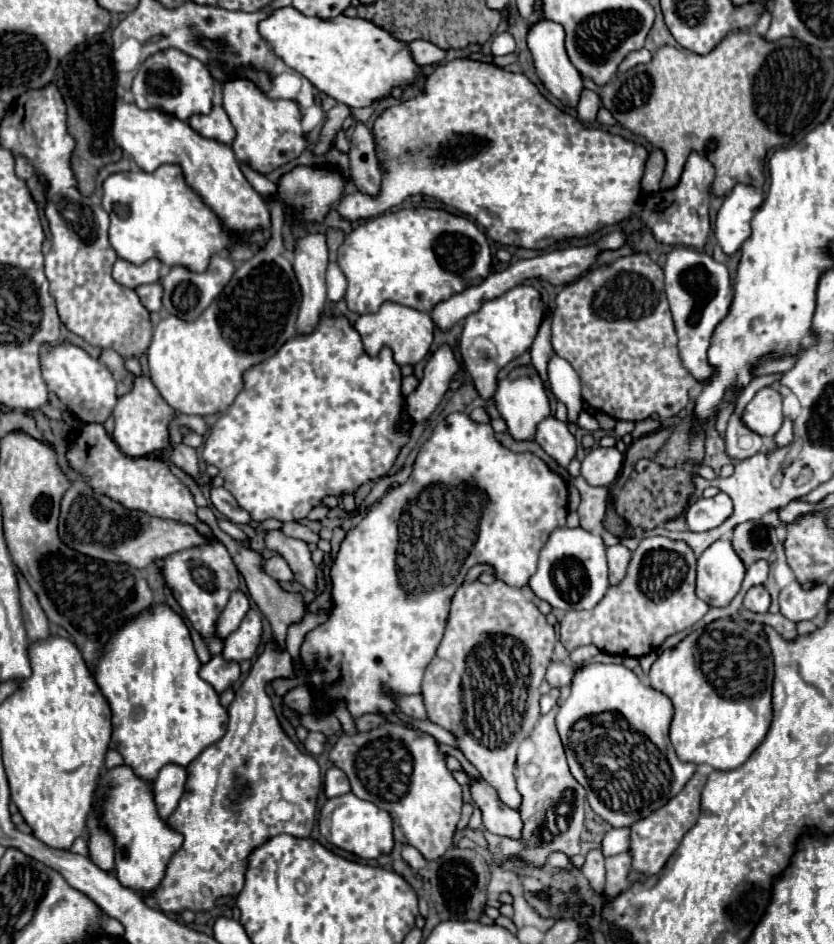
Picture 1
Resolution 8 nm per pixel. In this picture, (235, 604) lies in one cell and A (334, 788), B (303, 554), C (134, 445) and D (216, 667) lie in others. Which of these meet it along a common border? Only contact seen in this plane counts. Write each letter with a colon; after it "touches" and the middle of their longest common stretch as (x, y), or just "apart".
A: apart
B: apart
C: apart
D: apart

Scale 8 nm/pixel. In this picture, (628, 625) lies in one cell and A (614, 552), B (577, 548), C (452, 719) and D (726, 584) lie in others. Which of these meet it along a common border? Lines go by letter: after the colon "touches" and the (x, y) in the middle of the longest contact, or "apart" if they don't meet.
A: touches (625, 572)
B: touches (588, 608)
C: touches (557, 636)
D: touches (694, 585)

